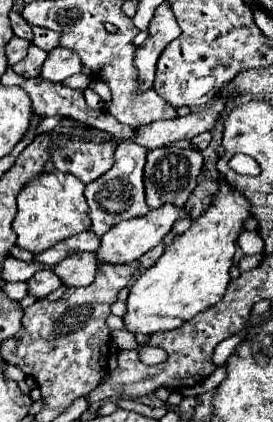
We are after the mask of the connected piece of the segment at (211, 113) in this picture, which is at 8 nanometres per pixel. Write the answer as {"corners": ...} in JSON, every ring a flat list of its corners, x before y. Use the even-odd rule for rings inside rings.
{"corners":[[222,94,212,108,202,112,190,112,184,118,172,118,172,120,158,120,154,124,146,124,142,128,136,128,138,136,134,136,134,142,144,148,162,148,178,140,192,140,194,136,212,130,214,122,218,120,220,112,224,110,224,102,230,94]]}

